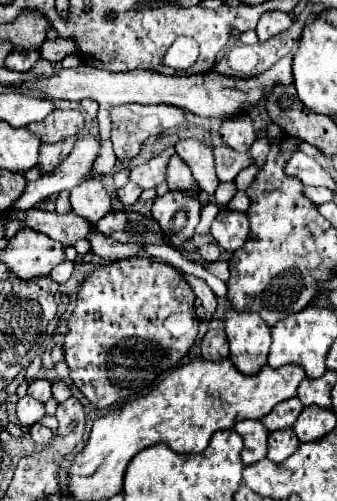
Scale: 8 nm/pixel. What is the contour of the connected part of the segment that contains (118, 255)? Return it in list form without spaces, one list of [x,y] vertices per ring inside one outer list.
[[[92,230],[92,234],[88,234],[86,240],[90,242],[90,250],[104,260],[122,260],[122,258],[138,256],[138,250],[140,250],[138,244],[116,242],[108,236],[102,236],[98,230]]]

